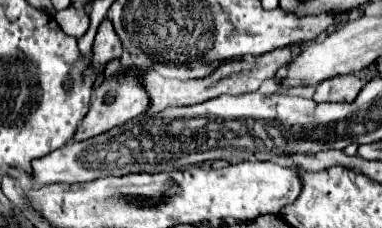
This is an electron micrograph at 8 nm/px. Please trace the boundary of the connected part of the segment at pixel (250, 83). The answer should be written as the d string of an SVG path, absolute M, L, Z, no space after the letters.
M294 45L294 47L282 47L282 49L276 49L276 51L270 51L270 53L264 53L264 55L258 55L254 59L242 59L242 61L228 61L224 65L220 65L212 75L204 77L204 79L196 79L196 81L178 81L178 79L166 79L162 75L158 75L152 67L150 71L146 71L146 75L142 77L144 79L144 89L148 91L150 95L150 109L148 109L148 115L156 115L160 111L164 111L166 107L182 107L182 105L196 105L196 103L202 103L202 101L208 101L208 99L214 99L214 97L220 97L220 95L244 95L244 93L250 93L250 91L256 91L262 81L266 79L272 79L276 75L276 71L284 65L290 63L292 59L292 49L298 49L300 45Z

